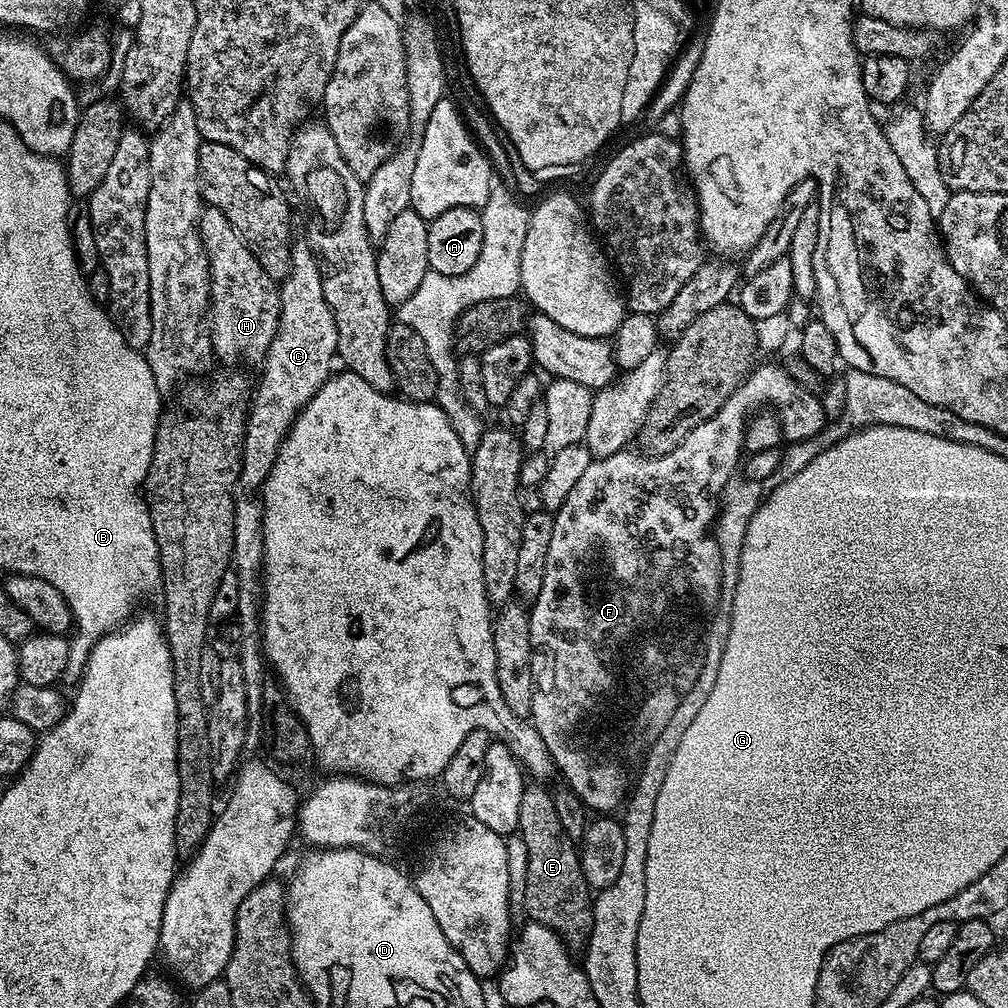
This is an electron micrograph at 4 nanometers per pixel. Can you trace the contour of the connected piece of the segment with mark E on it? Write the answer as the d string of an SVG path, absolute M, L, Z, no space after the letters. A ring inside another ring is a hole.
M540 782L525 783L522 790L522 810L520 811L520 827L518 836L524 839L524 852L528 855L528 869L524 872L524 908L537 924L550 926L564 939L569 949L583 949L592 933L593 889L588 887L586 878L580 869L580 854L577 845L566 834L562 821L558 819L558 810L554 807L554 795L547 792Z

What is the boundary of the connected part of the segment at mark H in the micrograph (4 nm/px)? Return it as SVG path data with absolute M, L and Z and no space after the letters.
M205 207L200 214L200 237L208 252L208 262L212 266L212 298L210 301L210 323L212 325L212 351L228 364L241 360L244 364L263 365L264 356L274 342L280 325L280 284L262 270L258 258L248 248L248 243L234 230L230 218L222 210Z

